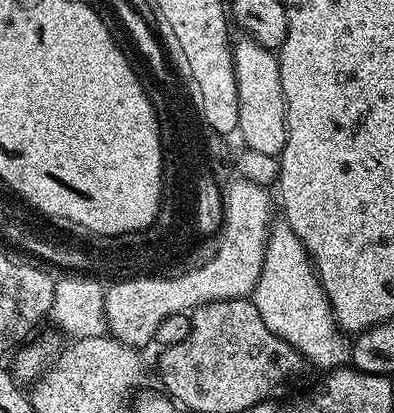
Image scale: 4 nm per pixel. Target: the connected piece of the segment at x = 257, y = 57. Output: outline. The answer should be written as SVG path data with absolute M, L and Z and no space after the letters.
M242 37L232 47L234 53L234 68L236 69L236 93L240 105L237 134L242 135L245 146L256 153L268 153L281 156L286 140L286 98L284 85L280 85L280 65L278 56L271 48L262 47L252 38Z

